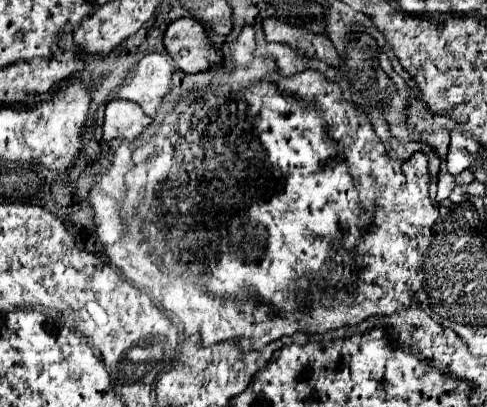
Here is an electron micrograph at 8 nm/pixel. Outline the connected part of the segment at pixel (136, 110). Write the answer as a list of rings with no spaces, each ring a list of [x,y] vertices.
[[[124,99],[110,101],[106,105],[104,137],[106,141],[112,141],[112,139],[134,141],[146,131],[150,123],[152,123],[152,117],[148,117],[140,105]]]

